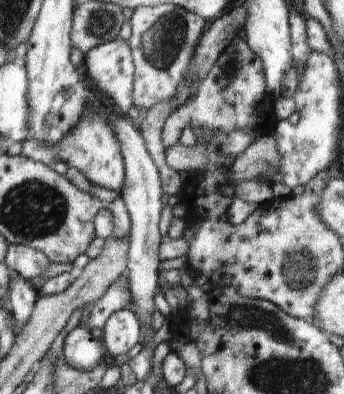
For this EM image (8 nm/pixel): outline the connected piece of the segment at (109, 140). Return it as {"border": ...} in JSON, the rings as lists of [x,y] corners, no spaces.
{"border":[[[90,87],[89,106],[81,120],[63,136],[63,140],[55,146],[47,146],[39,140],[28,140],[22,143],[20,155],[43,164],[65,162],[67,166],[75,166],[94,186],[104,187],[120,192],[125,182],[125,162],[121,156],[121,146],[117,136],[109,124],[109,113],[113,109],[95,88]]]}

